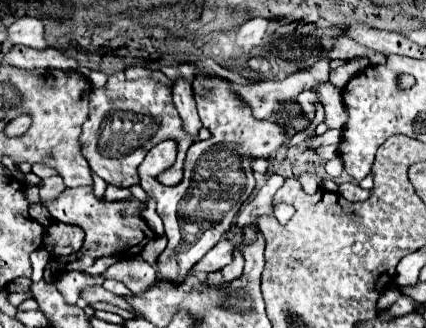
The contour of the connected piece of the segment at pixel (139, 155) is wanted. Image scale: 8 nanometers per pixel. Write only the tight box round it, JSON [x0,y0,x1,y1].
[79,73,191,187]

